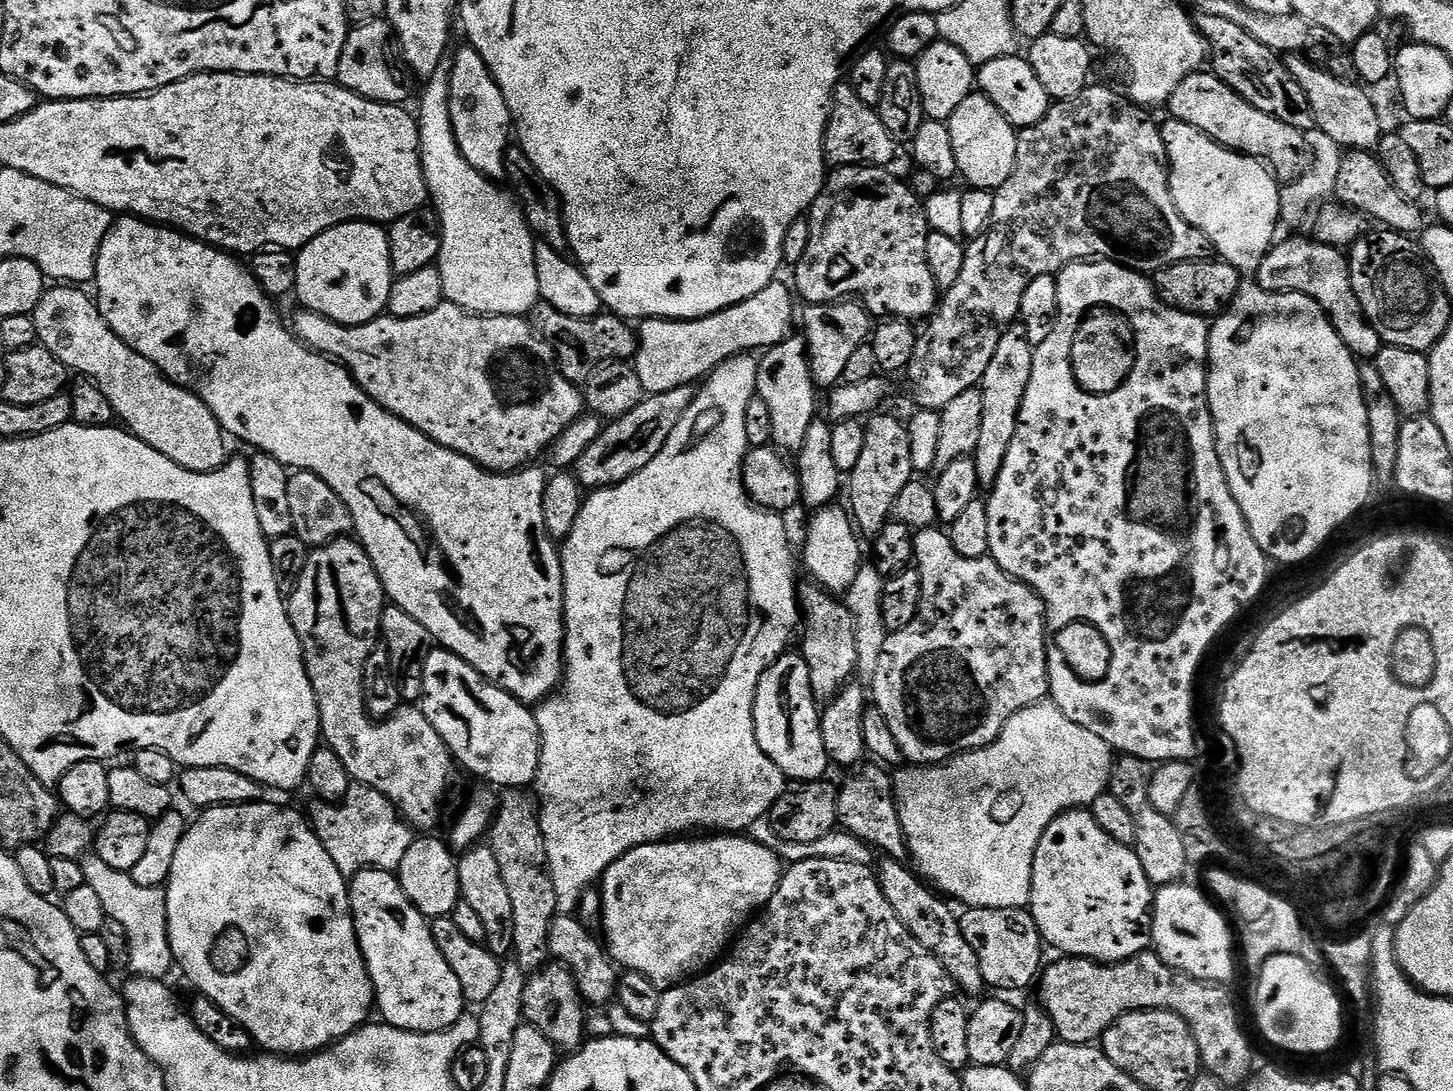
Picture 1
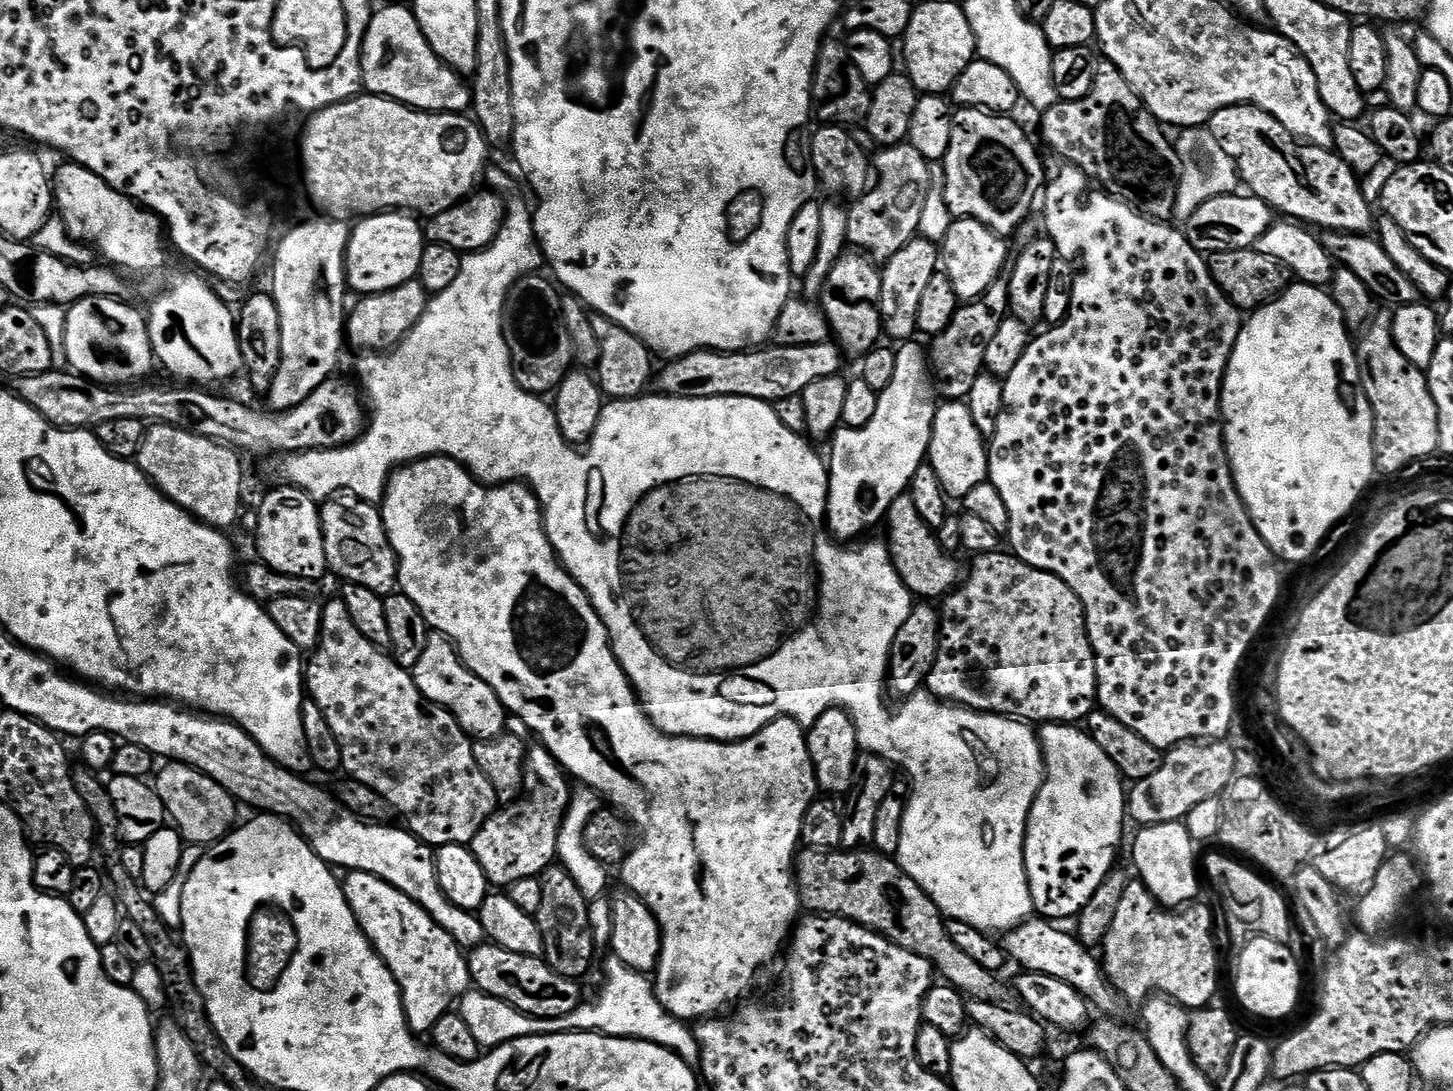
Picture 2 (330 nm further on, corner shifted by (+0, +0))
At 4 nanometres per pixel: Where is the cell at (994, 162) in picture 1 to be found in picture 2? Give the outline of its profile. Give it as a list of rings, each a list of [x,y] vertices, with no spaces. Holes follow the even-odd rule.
[[[960,108],[952,113],[950,150],[944,155],[944,198],[949,213],[962,220],[982,222],[991,232],[1002,237],[1010,234],[1031,212],[1032,203],[1037,203],[1046,183],[1046,164],[1040,161],[1028,136],[1012,121],[1008,114],[986,112],[982,108]]]

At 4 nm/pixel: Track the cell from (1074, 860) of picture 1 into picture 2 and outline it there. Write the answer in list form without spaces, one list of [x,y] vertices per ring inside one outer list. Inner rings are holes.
[[[1045,724],[1039,729],[1038,735],[1040,749],[1044,752],[1044,785],[1038,790],[1028,815],[1024,835],[1024,865],[1033,909],[1046,920],[1071,921],[1080,915],[1082,906],[1094,898],[1094,890],[1102,886],[1117,863],[1116,851],[1120,848],[1126,825],[1126,784],[1110,754],[1106,754],[1106,750],[1102,750],[1102,746],[1098,746],[1098,742],[1094,742],[1094,738],[1083,727]]]

